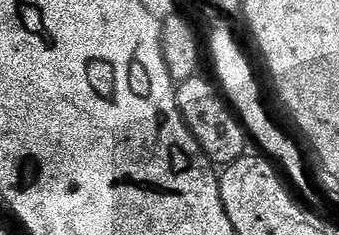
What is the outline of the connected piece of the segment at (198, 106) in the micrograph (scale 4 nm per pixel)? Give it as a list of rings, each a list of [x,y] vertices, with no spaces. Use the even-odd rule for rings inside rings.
[[[194,75],[189,77],[189,81],[176,86],[177,105],[185,125],[193,133],[197,145],[201,145],[201,149],[211,158],[212,164],[226,165],[248,154],[249,136],[222,90],[210,78],[207,80],[205,75]]]

